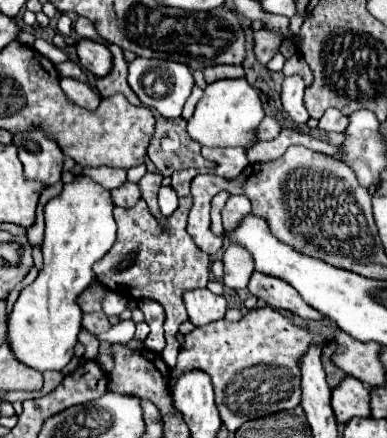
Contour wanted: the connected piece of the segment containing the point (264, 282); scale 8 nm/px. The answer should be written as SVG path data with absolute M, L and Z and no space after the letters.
M254 272L250 278L250 284L248 284L248 292L252 296L264 300L266 304L274 306L276 310L288 310L306 320L326 320L326 316L320 314L318 310L314 310L312 306L308 306L300 298L300 294L292 286L288 286L288 282L284 282L276 276Z

